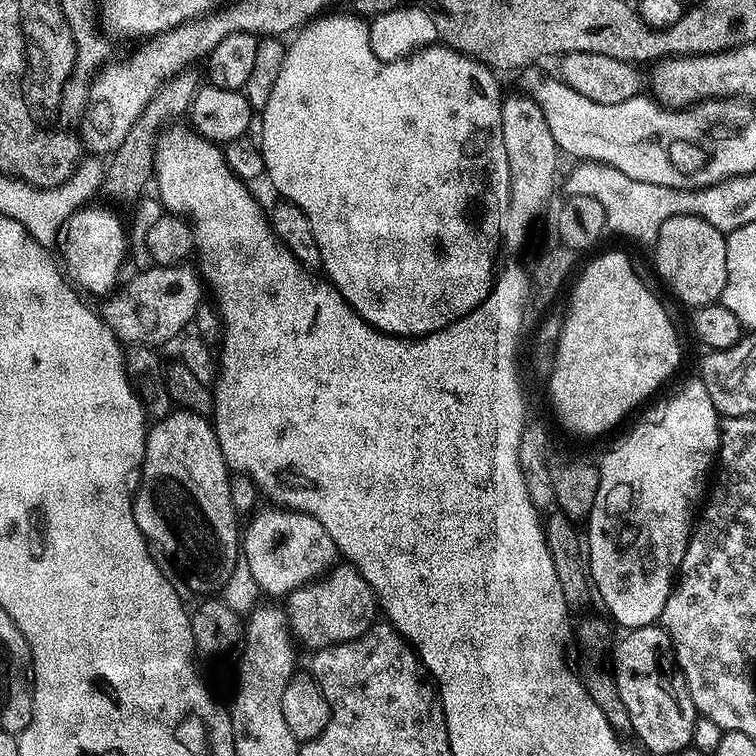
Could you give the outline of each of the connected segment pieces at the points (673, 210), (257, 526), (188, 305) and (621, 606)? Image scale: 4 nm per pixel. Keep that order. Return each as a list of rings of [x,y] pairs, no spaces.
[[[580,162],[568,178],[567,193],[573,196],[594,197],[602,204],[606,214],[605,227],[634,242],[651,247],[655,245],[661,223],[674,216],[700,217],[704,220],[704,212],[692,204],[688,208],[688,200],[684,204],[676,204],[672,196],[680,196],[680,188],[662,186],[656,183],[638,182],[637,179],[627,178],[626,174],[616,167],[595,162]]]
[[[279,506],[257,511],[242,534],[242,559],[249,564],[254,581],[261,593],[287,597],[289,592],[302,588],[323,577],[333,567],[338,553],[326,526],[305,512],[289,512]]]
[[[151,266],[137,271],[128,280],[120,296],[112,294],[98,308],[104,325],[113,332],[121,345],[145,344],[147,348],[159,349],[160,344],[171,345],[189,327],[195,318],[197,306],[202,303],[200,288],[202,280],[188,266]]]
[[[692,378],[669,400],[654,405],[605,454],[604,461],[599,461],[598,494],[586,521],[588,572],[592,575],[595,595],[604,603],[607,615],[617,625],[621,624],[621,629],[656,624],[666,598],[670,598],[698,519],[698,509],[710,488],[710,473],[718,460],[720,421],[710,394],[706,394],[706,386],[699,378]]]

